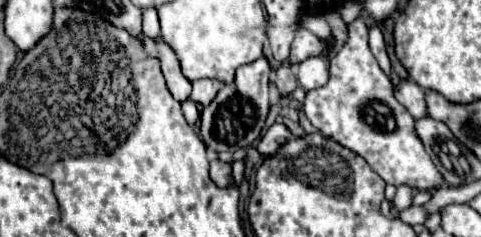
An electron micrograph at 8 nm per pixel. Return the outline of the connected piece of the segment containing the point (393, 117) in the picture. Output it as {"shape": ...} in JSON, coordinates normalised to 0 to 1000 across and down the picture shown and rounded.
{"shape":[[[742,72],[734,97],[721,105],[726,156],[713,190],[713,207],[684,257],[684,342],[667,376],[651,376],[634,392],[630,468],[638,502],[651,519],[655,544],[663,544],[672,570],[696,586],[701,603],[726,620],[742,654],[751,654],[775,722],[788,730],[788,747],[800,772],[813,781],[850,781],[859,797],[904,797],[921,772],[917,730],[904,713],[896,662],[879,629],[867,561],[863,561],[863,502],[850,485],[850,468],[817,409],[817,350],[809,325],[792,300],[784,249],[775,241],[767,181],[763,181],[763,105],[755,72]]]}

